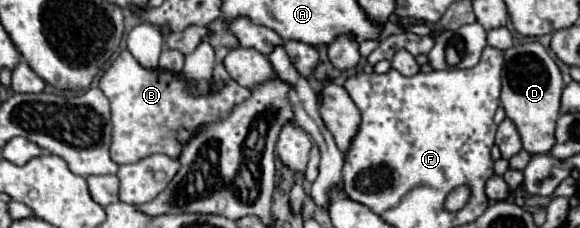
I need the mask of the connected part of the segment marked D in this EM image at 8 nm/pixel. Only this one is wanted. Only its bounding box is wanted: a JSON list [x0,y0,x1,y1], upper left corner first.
[501,42,563,154]

